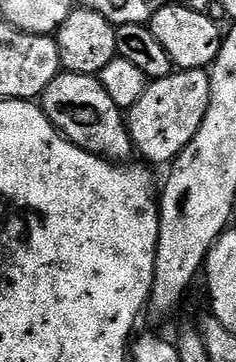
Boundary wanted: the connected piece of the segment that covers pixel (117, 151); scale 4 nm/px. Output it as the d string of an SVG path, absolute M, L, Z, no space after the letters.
M61 71L50 87L46 87L42 108L52 120L52 126L80 149L113 163L128 163L134 157L132 136L128 133L125 114L116 106L114 99L110 99L99 76Z

